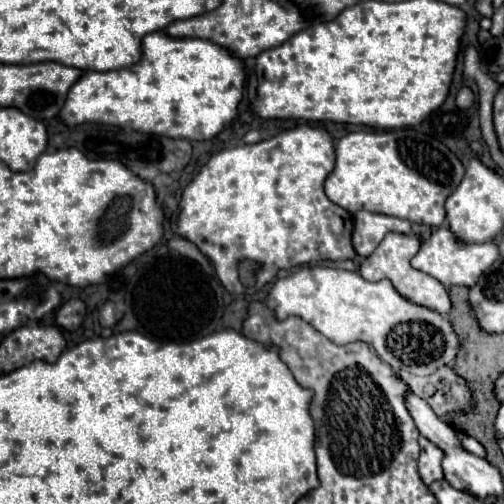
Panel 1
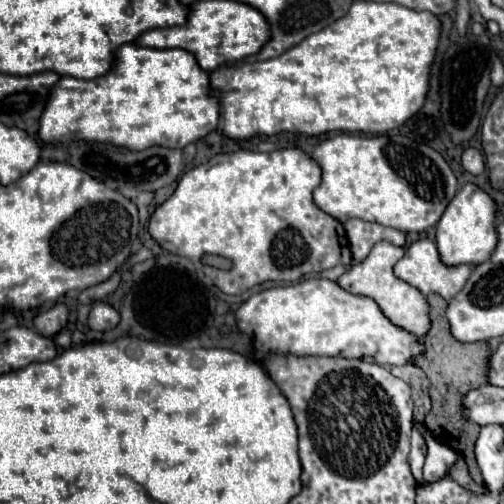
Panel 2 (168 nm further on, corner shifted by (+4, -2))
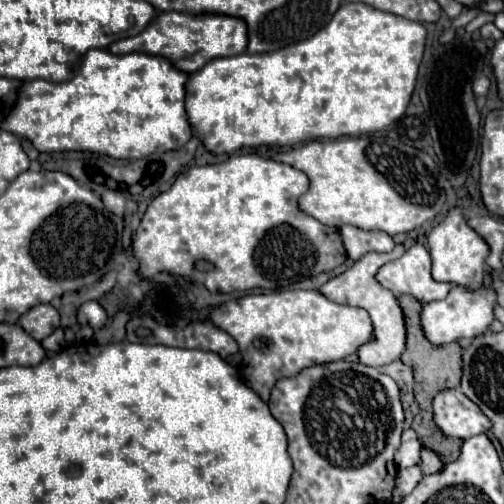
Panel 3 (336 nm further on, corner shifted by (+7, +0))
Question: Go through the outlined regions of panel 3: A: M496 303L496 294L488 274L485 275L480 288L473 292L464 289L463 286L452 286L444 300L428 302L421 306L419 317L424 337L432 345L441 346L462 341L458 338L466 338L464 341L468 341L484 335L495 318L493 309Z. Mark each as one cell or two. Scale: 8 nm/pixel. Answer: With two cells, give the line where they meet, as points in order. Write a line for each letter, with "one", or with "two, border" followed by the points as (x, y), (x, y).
A: one

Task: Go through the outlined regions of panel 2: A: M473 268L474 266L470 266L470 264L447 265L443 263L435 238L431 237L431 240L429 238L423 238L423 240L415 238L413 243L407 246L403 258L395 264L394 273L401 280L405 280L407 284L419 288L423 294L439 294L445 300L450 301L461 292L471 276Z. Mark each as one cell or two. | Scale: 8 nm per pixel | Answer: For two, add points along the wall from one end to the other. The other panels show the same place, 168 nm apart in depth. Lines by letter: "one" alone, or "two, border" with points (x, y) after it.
A: one

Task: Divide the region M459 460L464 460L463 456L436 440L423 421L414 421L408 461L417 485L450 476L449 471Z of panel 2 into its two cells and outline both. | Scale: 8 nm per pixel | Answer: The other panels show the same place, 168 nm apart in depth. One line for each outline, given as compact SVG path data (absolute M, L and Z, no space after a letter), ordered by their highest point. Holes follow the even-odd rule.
M414 421L414 429L420 432L427 445L426 462L423 467L426 483L437 482L450 476L452 466L459 460L464 460L463 456L447 444L436 440L423 421Z
M413 429L410 436L410 453L408 456L409 466L417 485L425 484L423 467L426 462L427 445L423 436L417 429Z

